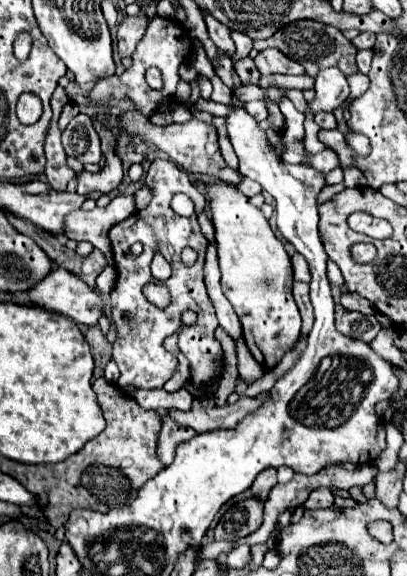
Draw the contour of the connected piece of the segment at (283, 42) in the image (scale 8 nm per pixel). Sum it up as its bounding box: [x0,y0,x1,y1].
[254,19,356,77]

